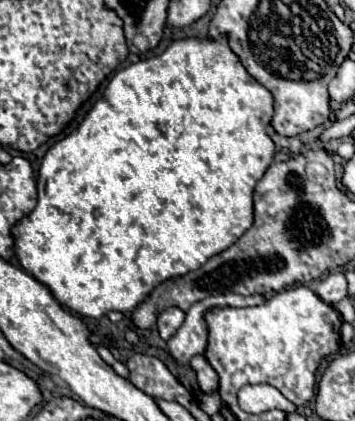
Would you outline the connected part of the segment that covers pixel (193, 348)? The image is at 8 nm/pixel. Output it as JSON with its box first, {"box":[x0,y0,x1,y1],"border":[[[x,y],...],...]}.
{"box":[167,293,265,365],"border":[[[227,293],[227,295],[217,295],[217,297],[207,297],[199,303],[195,303],[185,317],[185,323],[179,327],[179,331],[167,341],[167,349],[171,357],[179,365],[187,365],[193,355],[201,355],[207,347],[207,325],[203,321],[203,311],[207,307],[225,307],[231,305],[233,301],[241,301],[241,307],[253,307],[265,301],[263,295],[255,293],[249,297]]]}

